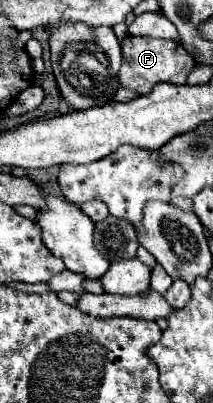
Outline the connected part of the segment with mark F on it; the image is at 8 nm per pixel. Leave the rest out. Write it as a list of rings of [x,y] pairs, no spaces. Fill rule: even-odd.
[[[128,36],[122,42],[122,68],[120,68],[120,84],[124,88],[136,90],[140,94],[148,94],[156,84],[170,82],[170,84],[186,84],[188,74],[194,68],[194,58],[184,50],[180,42],[174,40],[160,40],[160,38],[138,38]]]

